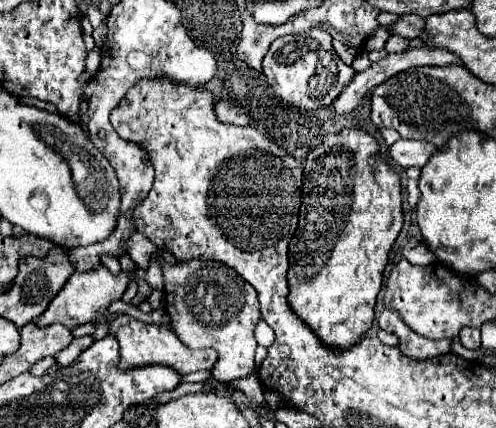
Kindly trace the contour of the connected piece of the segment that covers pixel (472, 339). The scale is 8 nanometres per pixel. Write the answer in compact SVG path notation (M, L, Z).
M464 328L460 330L460 342L466 346L466 348L480 348L480 328Z

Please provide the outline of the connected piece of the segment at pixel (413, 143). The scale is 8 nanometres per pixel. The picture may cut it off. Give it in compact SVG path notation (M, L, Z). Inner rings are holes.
M400 138L396 144L388 148L388 154L394 158L396 164L410 168L410 166L426 166L430 156L436 152L436 146L430 142L420 142L420 140L404 140Z

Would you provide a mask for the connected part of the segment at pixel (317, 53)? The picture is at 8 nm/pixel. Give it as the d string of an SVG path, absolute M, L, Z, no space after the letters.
M312 28L304 34L288 34L274 40L264 56L264 74L276 96L286 100L290 106L316 110L328 106L340 94L340 90L352 80L354 70L334 54L332 36L326 30Z

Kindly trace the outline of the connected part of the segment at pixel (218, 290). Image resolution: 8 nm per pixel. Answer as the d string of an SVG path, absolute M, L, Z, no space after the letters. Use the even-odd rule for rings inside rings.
M140 232L132 234L128 242L128 254L140 268L148 268L146 282L156 290L166 290L166 312L172 320L172 330L180 338L180 342L188 348L194 346L210 346L218 352L216 366L212 368L212 378L220 384L230 384L238 378L246 378L254 374L254 328L260 320L258 294L254 286L250 286L240 274L220 262L202 262L192 260L184 264L162 264L162 252L152 258L158 248ZM164 268L164 276L162 276ZM164 278L164 280L162 280ZM164 284L164 286L162 286Z

